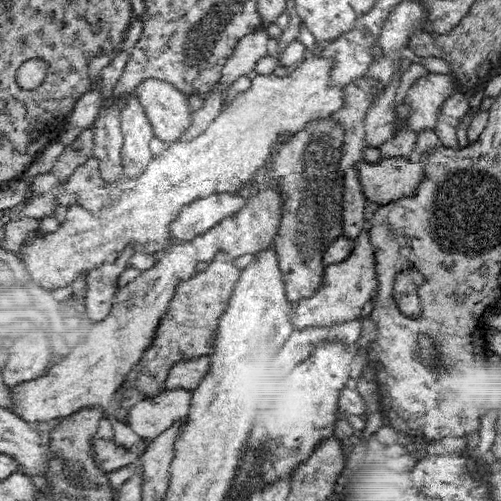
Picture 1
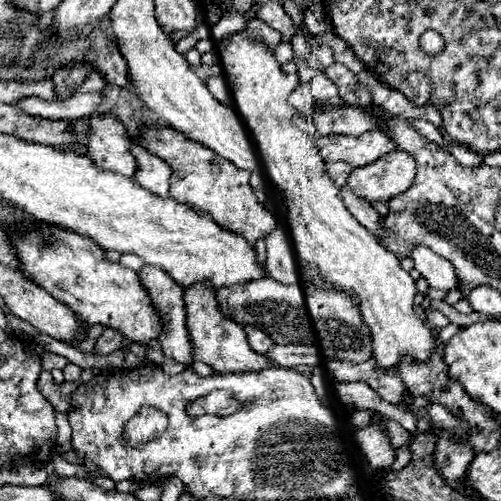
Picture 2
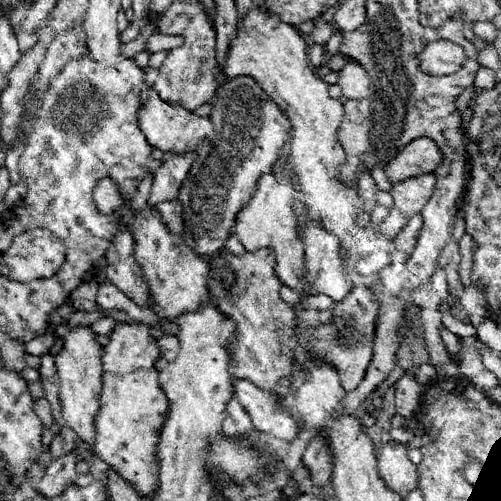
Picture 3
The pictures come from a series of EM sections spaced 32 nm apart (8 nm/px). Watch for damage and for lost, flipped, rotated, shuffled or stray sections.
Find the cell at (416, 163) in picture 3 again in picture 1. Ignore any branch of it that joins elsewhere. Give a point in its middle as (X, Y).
(168, 108)

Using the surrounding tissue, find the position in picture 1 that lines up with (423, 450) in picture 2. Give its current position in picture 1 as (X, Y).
(430, 44)

